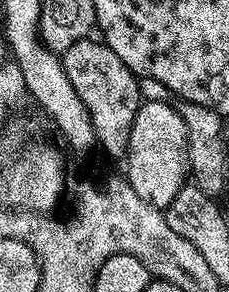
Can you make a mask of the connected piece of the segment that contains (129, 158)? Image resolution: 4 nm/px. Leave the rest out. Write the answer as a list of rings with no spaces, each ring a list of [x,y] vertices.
[[[143,102],[136,113],[136,121],[132,121],[132,133],[130,134],[130,144],[126,150],[124,160],[126,172],[125,178],[132,185],[135,193],[148,205],[165,209],[180,193],[182,187],[188,183],[188,137],[186,136],[186,126],[177,110],[170,103],[148,103]]]

